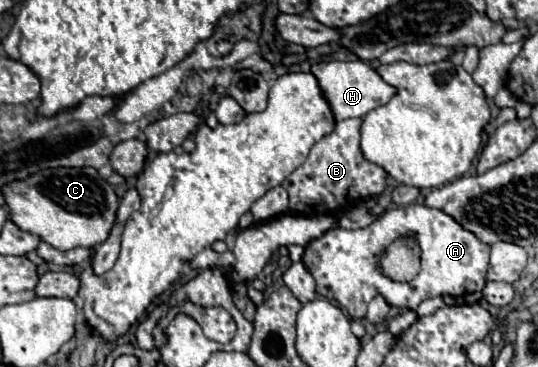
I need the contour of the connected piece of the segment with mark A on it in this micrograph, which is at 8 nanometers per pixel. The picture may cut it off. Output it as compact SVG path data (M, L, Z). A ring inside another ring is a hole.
M412 203L406 209L396 207L384 211L378 217L378 221L374 221L364 229L356 231L348 231L342 227L330 229L322 237L306 245L304 265L316 279L316 291L322 297L338 301L338 305L344 307L350 313L350 317L362 319L366 315L368 301L376 293L384 295L390 305L402 309L416 309L420 301L428 297L436 295L462 297L466 293L482 291L486 283L488 253L490 245L482 243L472 231L464 229L454 217L446 215L440 209ZM420 251L422 251L422 269L420 269ZM380 265L384 273L388 273L388 277L382 273ZM398 281L402 283L410 281L410 283L400 285Z

